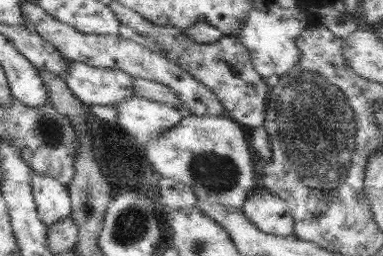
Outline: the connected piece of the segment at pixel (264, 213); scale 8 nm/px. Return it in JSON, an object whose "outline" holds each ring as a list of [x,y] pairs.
{"outline":[[[268,190],[254,192],[240,210],[262,232],[282,237],[293,235],[294,217],[288,205]]]}

